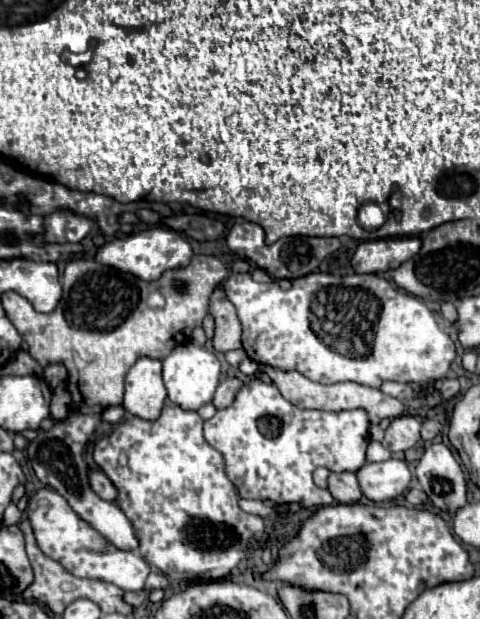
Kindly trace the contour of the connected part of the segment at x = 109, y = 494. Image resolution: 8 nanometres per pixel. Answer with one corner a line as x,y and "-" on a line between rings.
91,470
91,488
97,496
101,496
107,502
117,502
117,490
111,484
111,480
101,470

